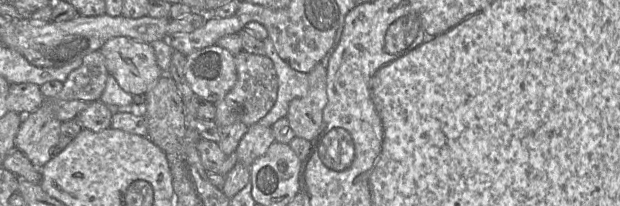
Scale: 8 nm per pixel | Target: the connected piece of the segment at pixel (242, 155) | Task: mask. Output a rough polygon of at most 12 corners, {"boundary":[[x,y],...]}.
{"boundary":[[249,126],[236,149],[250,167],[274,142],[271,127]]}

